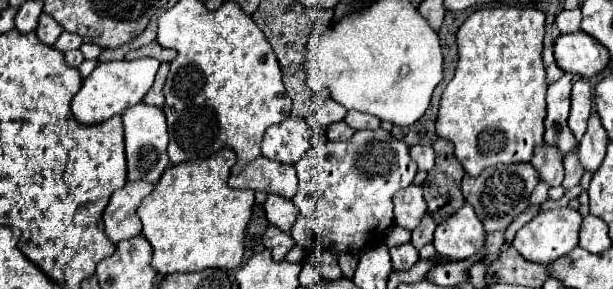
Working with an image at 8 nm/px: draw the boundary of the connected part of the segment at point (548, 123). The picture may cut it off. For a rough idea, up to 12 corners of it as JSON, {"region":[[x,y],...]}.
{"region":[[563,78],[547,90],[545,144],[563,158],[579,146],[567,126],[571,86]]}

